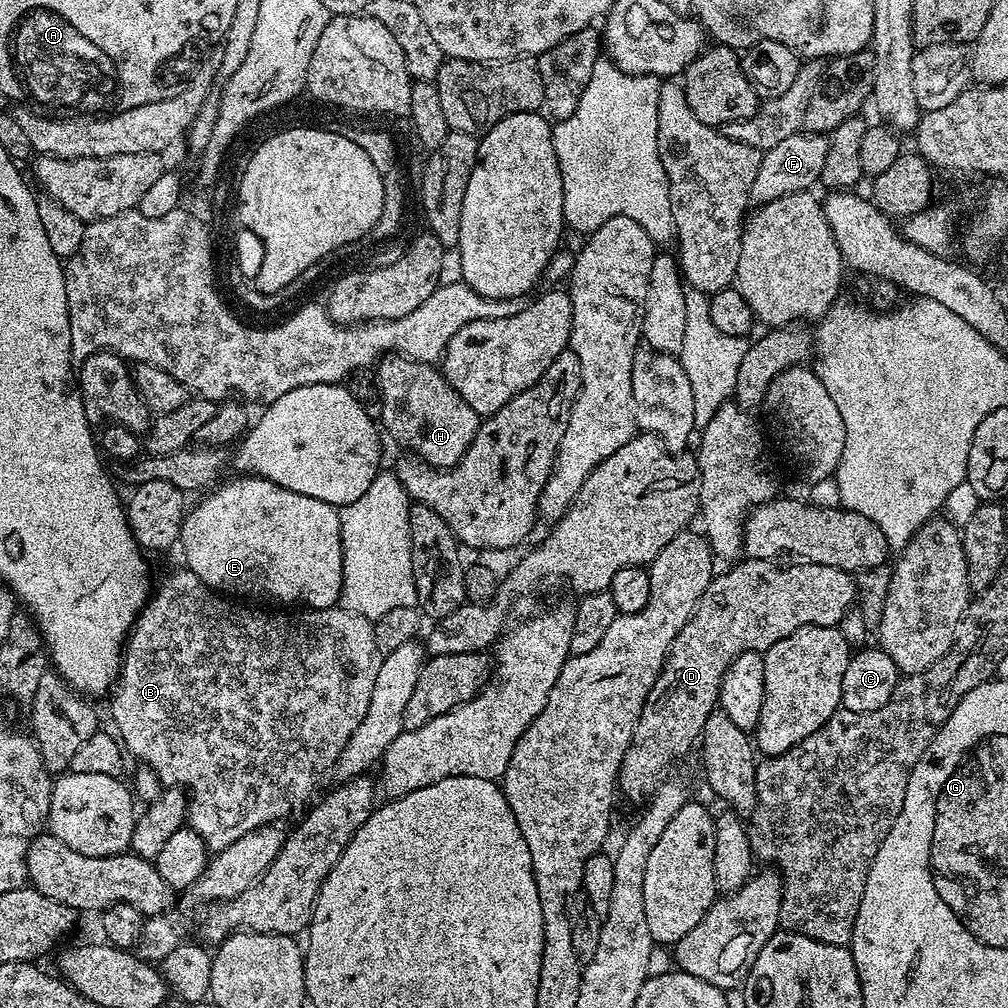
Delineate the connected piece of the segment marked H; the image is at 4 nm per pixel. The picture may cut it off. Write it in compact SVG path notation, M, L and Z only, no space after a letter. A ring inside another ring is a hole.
M393 354L379 361L374 371L374 383L382 406L378 420L383 431L388 431L404 450L419 456L431 468L454 467L480 429L482 418L472 409L470 402L450 386L439 367L430 364Z

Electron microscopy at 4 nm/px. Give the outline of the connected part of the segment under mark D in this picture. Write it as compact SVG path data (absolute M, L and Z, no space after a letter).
M744 558L733 563L729 572L713 575L692 617L668 647L664 669L642 706L632 745L620 763L621 797L645 801L662 782L668 766L691 748L693 751L706 718L717 707L722 678L738 654L762 654L802 626L835 628L857 603L858 584L847 572L807 562L792 562L789 568L778 565L771 560Z

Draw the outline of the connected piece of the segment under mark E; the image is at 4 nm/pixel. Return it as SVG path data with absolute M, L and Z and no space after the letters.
M244 474L236 479L240 480L222 485L217 492L209 491L209 496L185 515L179 543L184 544L183 563L188 571L198 574L208 588L236 598L257 592L277 600L280 606L337 607L344 577L339 511L318 498L291 492L260 476Z

